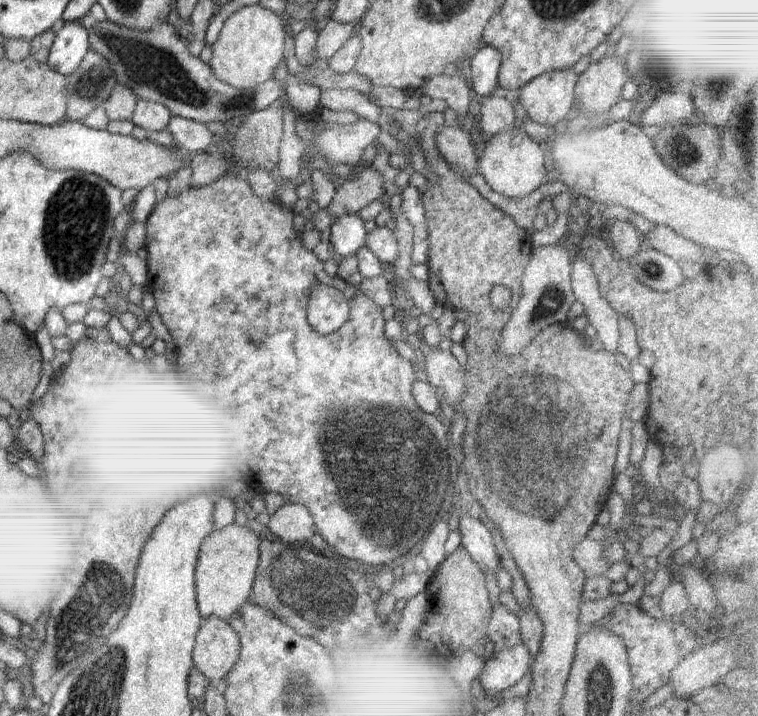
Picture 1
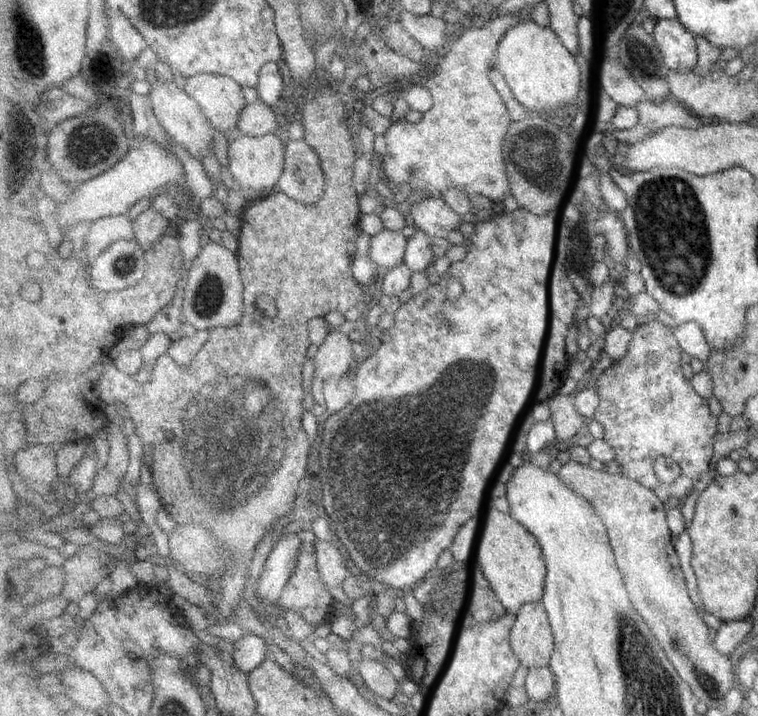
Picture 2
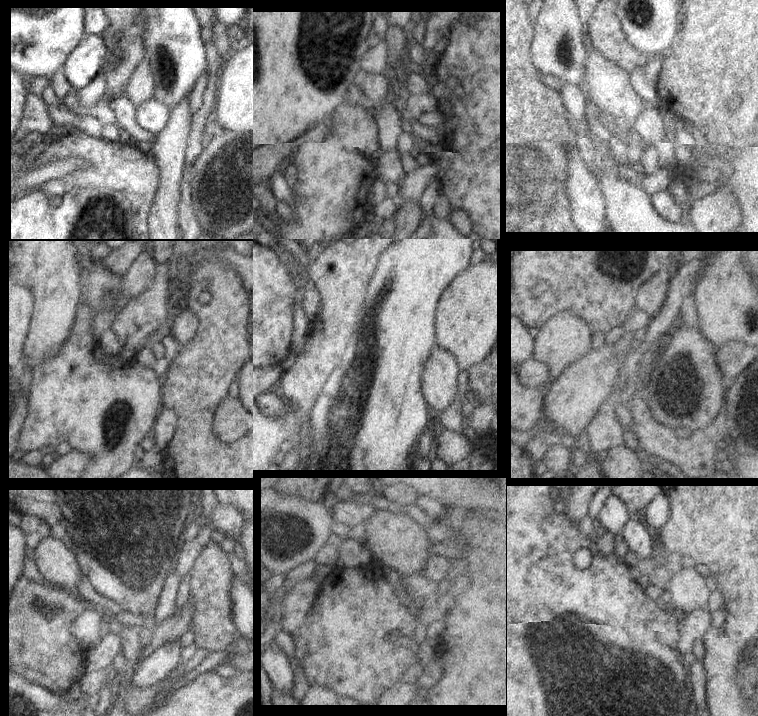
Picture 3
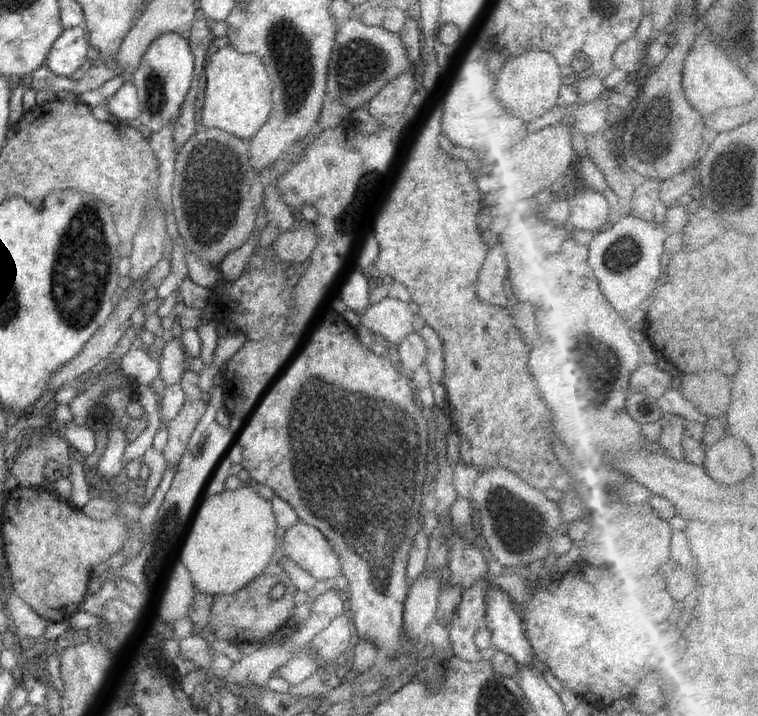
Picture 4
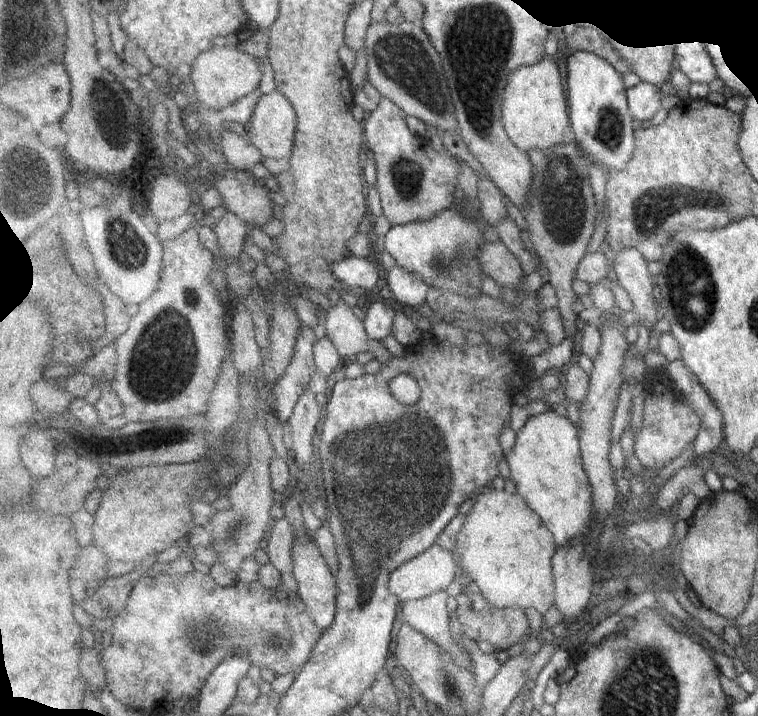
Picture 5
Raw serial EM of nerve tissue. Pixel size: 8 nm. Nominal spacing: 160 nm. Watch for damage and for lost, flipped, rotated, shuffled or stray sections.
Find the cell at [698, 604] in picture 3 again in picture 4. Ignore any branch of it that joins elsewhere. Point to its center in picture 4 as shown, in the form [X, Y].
[390, 319]

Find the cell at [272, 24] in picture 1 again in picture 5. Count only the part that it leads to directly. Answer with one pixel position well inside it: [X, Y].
[535, 110]

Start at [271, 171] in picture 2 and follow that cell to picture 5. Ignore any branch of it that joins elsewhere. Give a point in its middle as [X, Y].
[274, 128]

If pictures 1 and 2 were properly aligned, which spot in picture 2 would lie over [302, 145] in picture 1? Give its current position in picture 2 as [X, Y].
[468, 148]

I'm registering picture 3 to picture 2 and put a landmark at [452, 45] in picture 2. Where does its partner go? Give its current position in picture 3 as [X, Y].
[86, 283]

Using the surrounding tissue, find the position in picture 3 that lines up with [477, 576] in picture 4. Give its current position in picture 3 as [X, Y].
[235, 601]

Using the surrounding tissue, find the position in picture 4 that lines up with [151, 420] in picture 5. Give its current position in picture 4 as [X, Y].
[599, 424]

